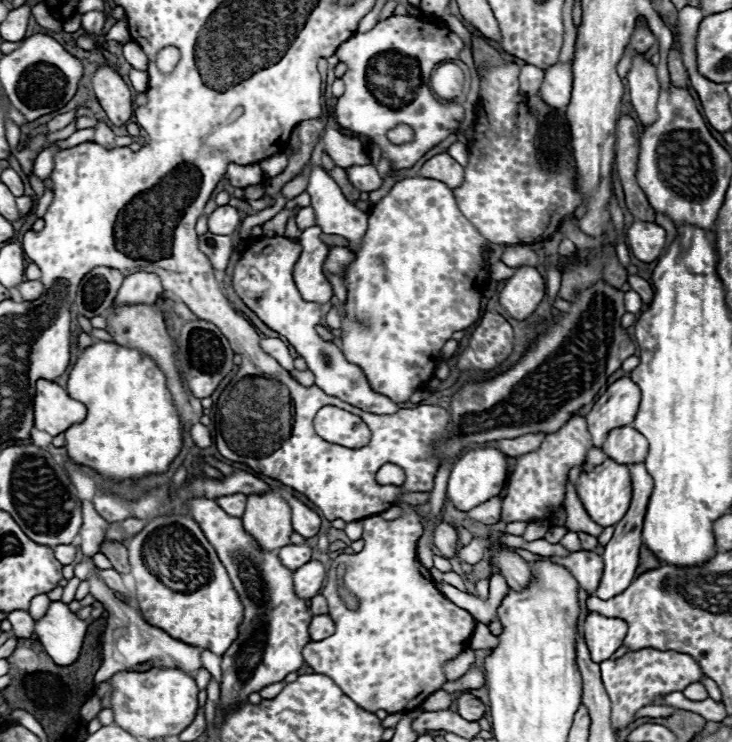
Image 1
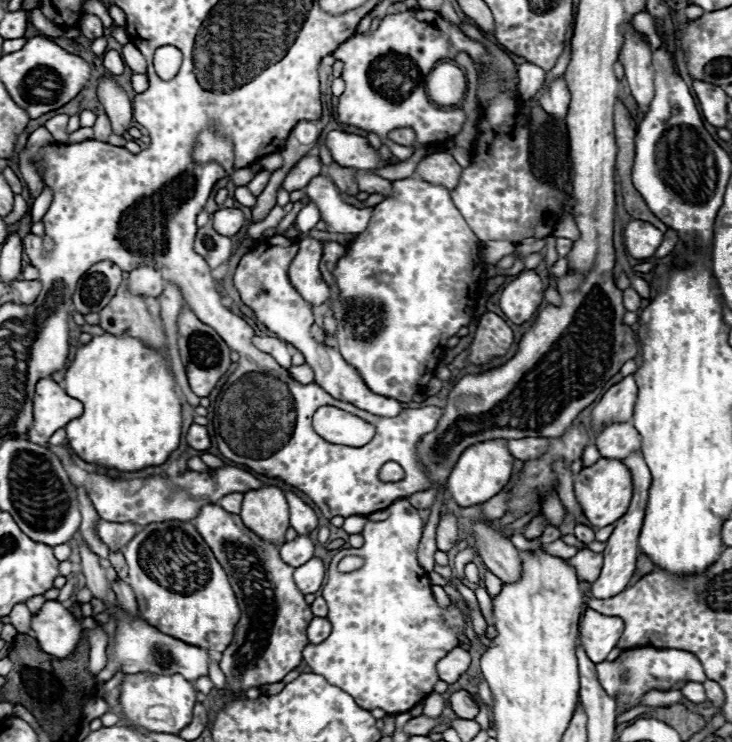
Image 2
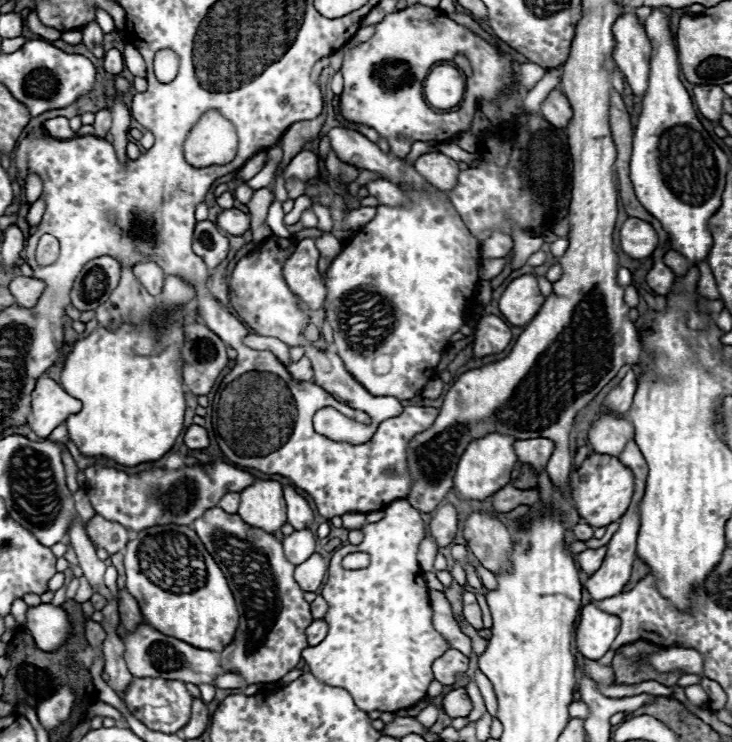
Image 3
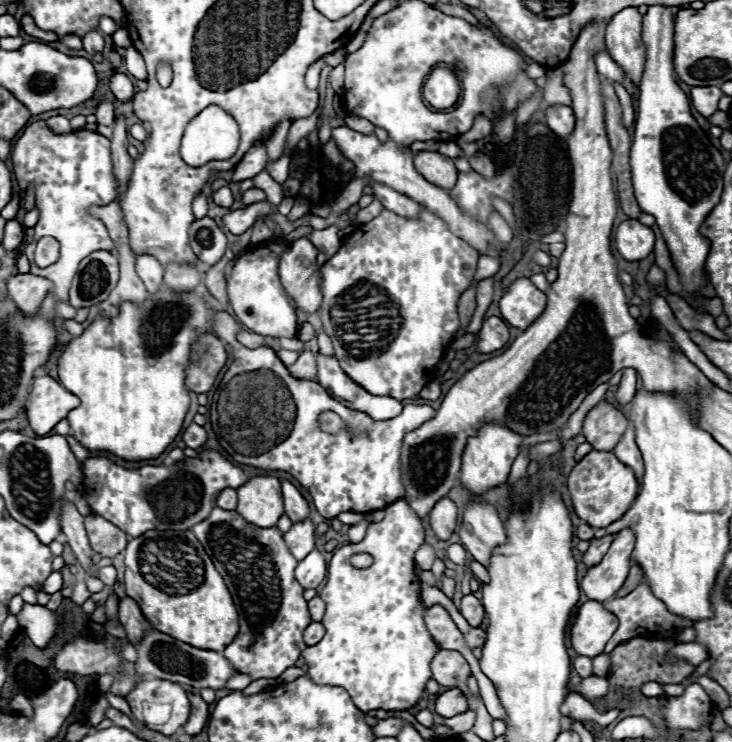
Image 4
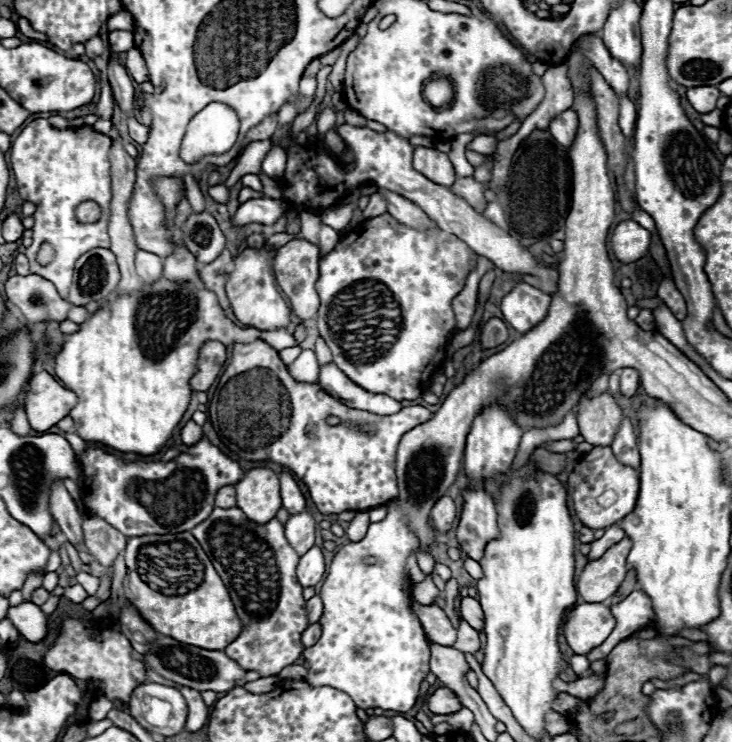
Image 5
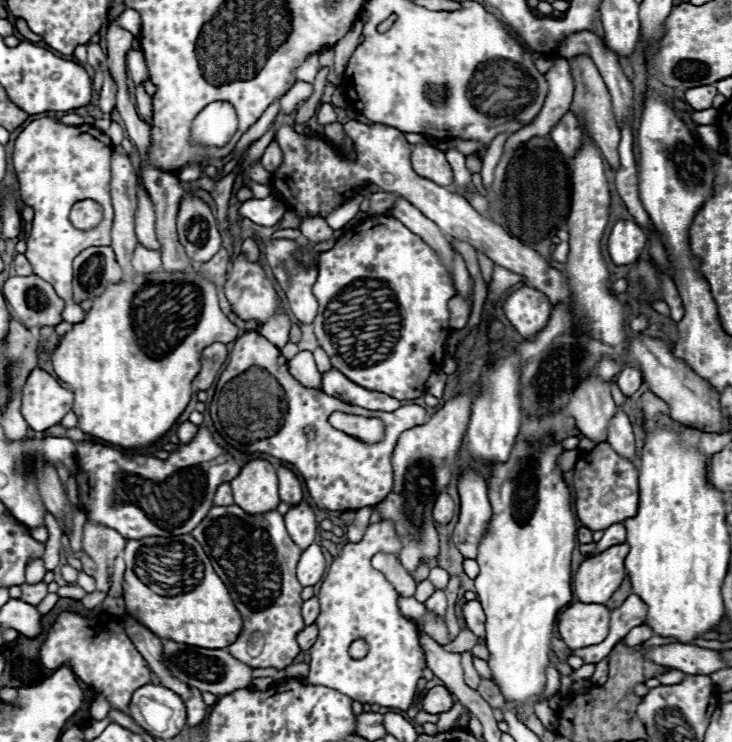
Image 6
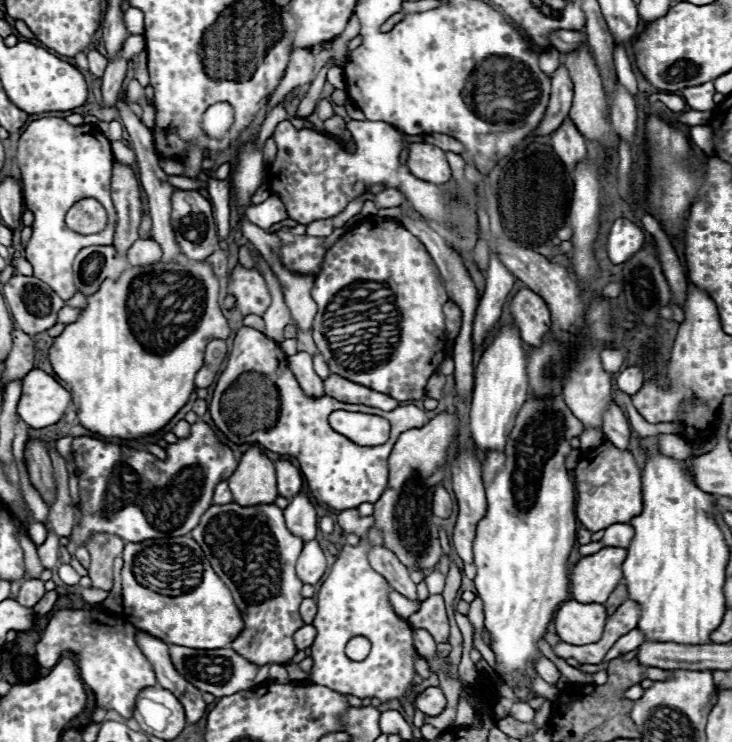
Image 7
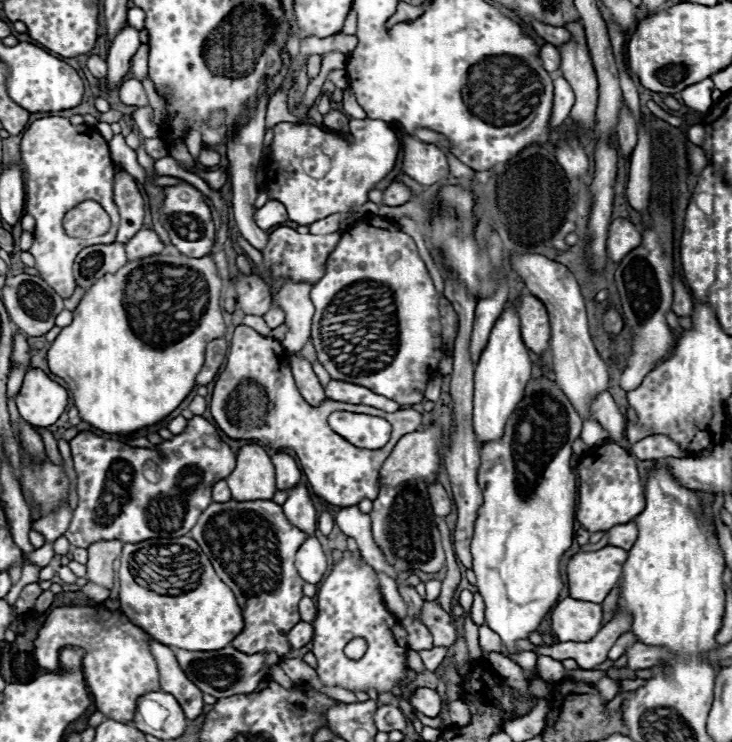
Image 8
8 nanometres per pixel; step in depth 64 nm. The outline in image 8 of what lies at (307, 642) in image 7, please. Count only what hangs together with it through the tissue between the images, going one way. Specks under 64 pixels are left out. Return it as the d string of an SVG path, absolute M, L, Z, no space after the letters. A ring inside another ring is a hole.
M300 622L300 624L296 624L296 626L290 630L288 640L290 640L290 646L292 646L292 648L304 648L306 644L310 644L312 636L314 636L312 624Z

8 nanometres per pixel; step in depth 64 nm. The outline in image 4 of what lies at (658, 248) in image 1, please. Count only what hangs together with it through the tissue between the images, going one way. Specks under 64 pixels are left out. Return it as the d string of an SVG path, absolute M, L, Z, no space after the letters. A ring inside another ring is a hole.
M626 220L618 226L616 246L626 260L642 260L654 250L654 232L640 220Z

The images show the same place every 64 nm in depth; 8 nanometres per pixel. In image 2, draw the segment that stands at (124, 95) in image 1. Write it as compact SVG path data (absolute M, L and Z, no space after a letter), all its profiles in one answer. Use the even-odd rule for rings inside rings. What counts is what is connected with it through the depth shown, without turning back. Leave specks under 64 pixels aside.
M102 76L98 82L98 100L104 106L110 122L112 122L112 130L114 134L122 136L130 122L132 122L132 102L128 98L128 94L124 92L124 88L110 76Z

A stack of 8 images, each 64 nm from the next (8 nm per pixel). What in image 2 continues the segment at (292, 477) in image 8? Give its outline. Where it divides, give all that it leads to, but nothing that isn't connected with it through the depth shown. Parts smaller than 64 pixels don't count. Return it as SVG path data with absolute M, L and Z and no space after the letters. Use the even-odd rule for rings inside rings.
M286 492L286 500L290 504L290 526L298 534L310 534L318 528L318 516L316 512L296 494Z

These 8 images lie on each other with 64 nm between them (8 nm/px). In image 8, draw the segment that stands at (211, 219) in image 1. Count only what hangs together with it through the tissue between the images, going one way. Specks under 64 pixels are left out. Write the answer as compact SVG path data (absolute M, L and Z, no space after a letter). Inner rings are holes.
M268 200L262 208L254 212L254 220L262 230L270 230L272 226L280 226L288 220L286 208L278 200Z

